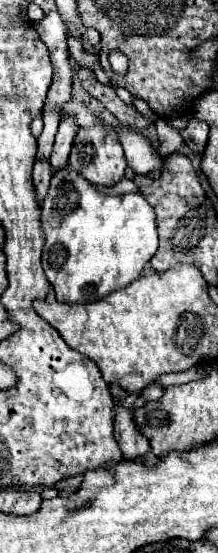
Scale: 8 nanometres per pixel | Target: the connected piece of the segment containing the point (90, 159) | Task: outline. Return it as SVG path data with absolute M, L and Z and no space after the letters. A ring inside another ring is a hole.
M98 122L92 130L78 130L70 152L70 166L88 182L110 188L124 178L126 162L122 146L108 130L110 126L104 122Z

